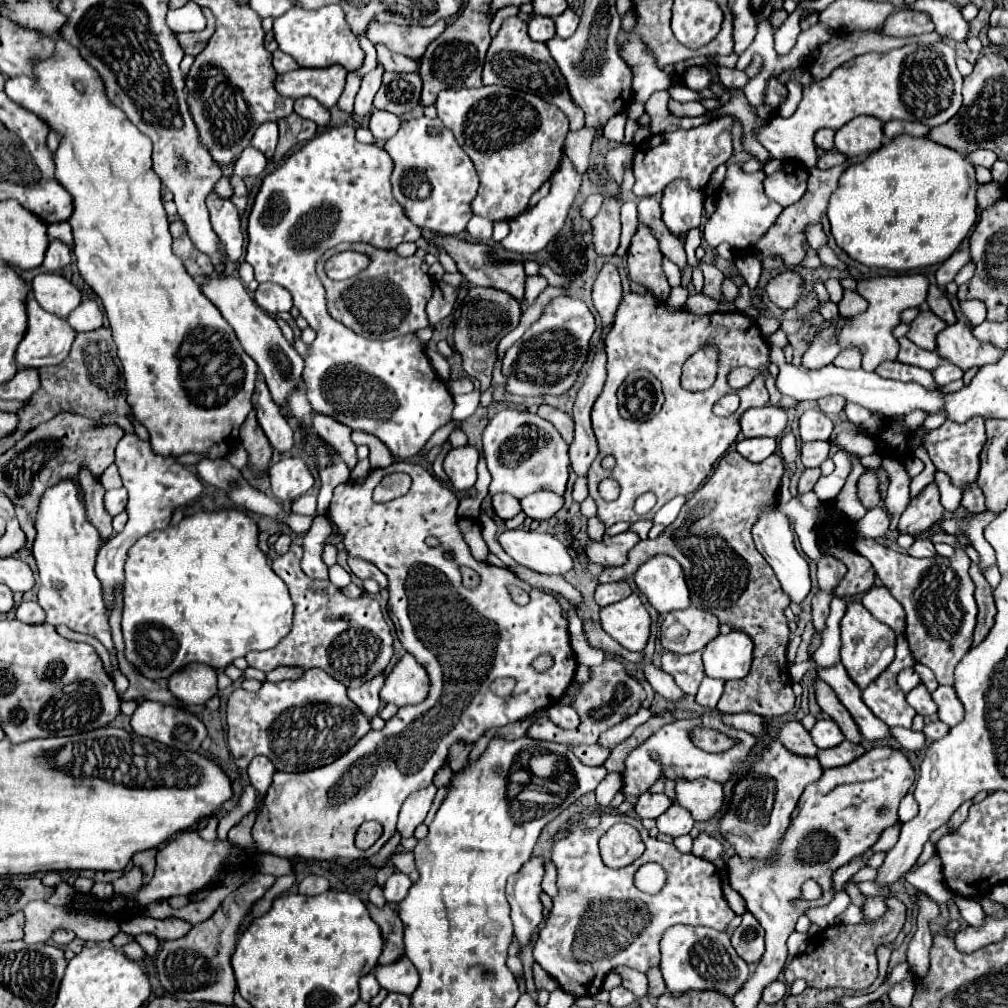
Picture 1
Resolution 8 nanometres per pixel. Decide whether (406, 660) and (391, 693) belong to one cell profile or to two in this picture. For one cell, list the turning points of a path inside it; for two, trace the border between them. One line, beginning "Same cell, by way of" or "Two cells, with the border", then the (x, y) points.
Same cell, by way of (390, 692)

